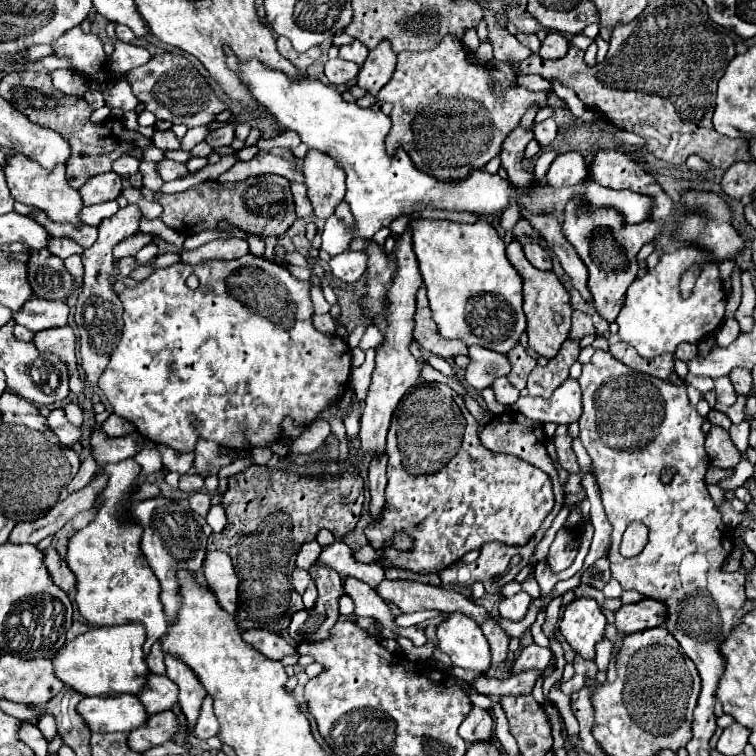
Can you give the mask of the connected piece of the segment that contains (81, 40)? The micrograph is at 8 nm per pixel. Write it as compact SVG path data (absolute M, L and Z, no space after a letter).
M80 26L72 28L62 38L52 42L52 48L56 50L56 56L72 58L74 70L84 74L86 78L90 78L94 72L102 70L104 58L108 58L104 54L102 40L94 34L82 32Z

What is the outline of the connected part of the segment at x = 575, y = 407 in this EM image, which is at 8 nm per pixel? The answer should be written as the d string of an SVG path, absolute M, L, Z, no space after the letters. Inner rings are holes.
M568 378L558 390L554 390L548 400L532 396L519 397L518 402L511 408L542 424L572 424L578 422L582 414L582 390L578 386L578 380Z

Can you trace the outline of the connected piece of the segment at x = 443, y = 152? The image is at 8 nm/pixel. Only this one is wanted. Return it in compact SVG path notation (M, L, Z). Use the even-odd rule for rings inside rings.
M448 34L446 38L442 38L442 42L428 52L420 52L420 54L400 52L392 80L376 94L380 102L394 104L394 110L390 114L392 128L386 136L386 152L394 154L398 148L406 150L406 154L412 158L418 170L442 182L468 178L470 170L480 170L494 156L498 156L498 150L502 150L502 142L518 126L520 118L532 104L546 108L550 98L550 94L544 90L532 92L518 84L502 90L502 94L494 94L492 88L494 88L492 70L486 64L468 62L468 50L464 48L462 40L454 34Z

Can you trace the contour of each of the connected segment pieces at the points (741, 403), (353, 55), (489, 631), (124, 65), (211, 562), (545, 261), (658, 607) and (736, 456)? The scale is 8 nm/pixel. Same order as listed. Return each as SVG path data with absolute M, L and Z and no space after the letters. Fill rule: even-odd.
M738 396L738 400L734 402L734 406L722 406L720 402L716 402L714 408L720 410L720 412L724 412L724 414L728 414L734 424L740 424L744 420L744 406L746 406L746 398Z
M354 40L352 44L340 48L340 56L342 56L344 60L350 60L350 62L356 62L358 66L362 66L362 62L368 58L368 48L366 48L362 42Z
M486 620L486 622L480 624L480 628L482 628L482 632L486 634L486 638L490 642L490 648L492 648L492 666L496 666L496 664L500 664L506 658L510 638L508 638L508 634L502 632L502 628L498 626L496 620Z
M116 40L116 50L110 54L110 74L124 76L128 70L142 66L148 60L150 60L150 54L146 48Z
M208 552L204 562L204 576L208 586L214 590L220 606L232 616L238 610L238 576L228 554Z
M526 244L524 254L528 262L538 270L552 270L552 258L540 244Z
M642 600L638 604L622 606L614 614L614 626L622 634L640 632L644 628L654 628L666 622L666 604L658 600Z
M714 426L708 432L706 452L708 452L710 464L718 466L718 468L724 468L724 470L734 470L736 464L742 458L742 454L738 452L734 442L730 440L730 434L724 428L718 428L718 426Z

